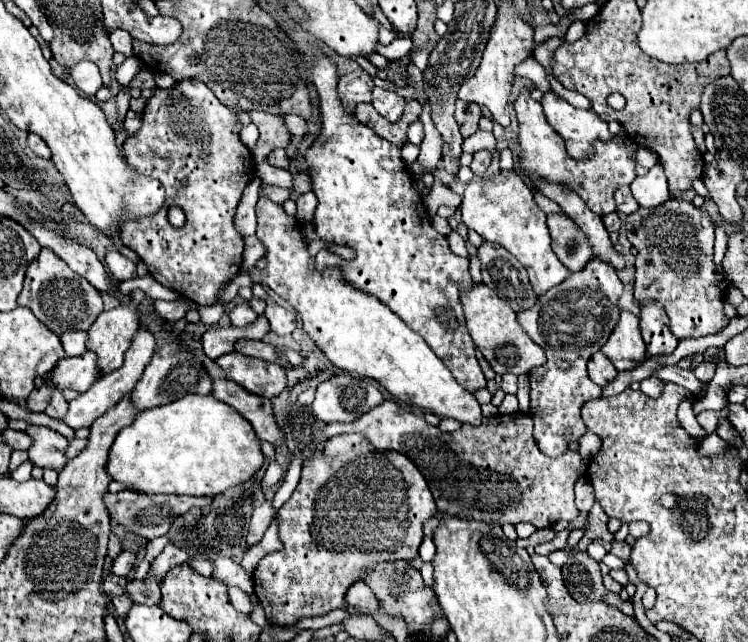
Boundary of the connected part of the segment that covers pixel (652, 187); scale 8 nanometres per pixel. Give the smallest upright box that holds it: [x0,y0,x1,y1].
[630,165,670,207]

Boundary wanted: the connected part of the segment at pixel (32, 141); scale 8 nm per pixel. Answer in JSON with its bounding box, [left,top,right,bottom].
[28,133,50,159]

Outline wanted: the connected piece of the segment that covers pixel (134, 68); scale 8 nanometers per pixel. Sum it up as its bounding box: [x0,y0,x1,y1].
[114,57,140,87]

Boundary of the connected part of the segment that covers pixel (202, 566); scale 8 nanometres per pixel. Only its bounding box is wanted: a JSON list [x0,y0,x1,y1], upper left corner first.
[188,559,214,577]

